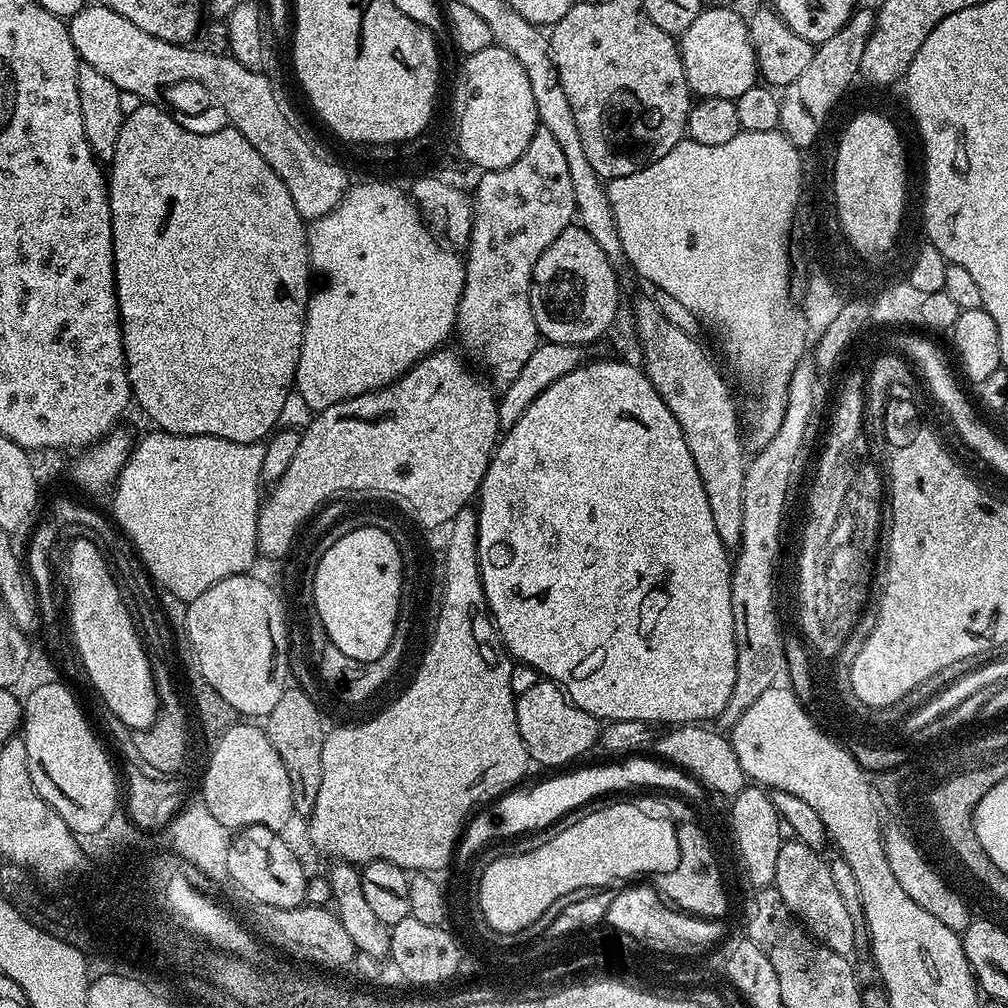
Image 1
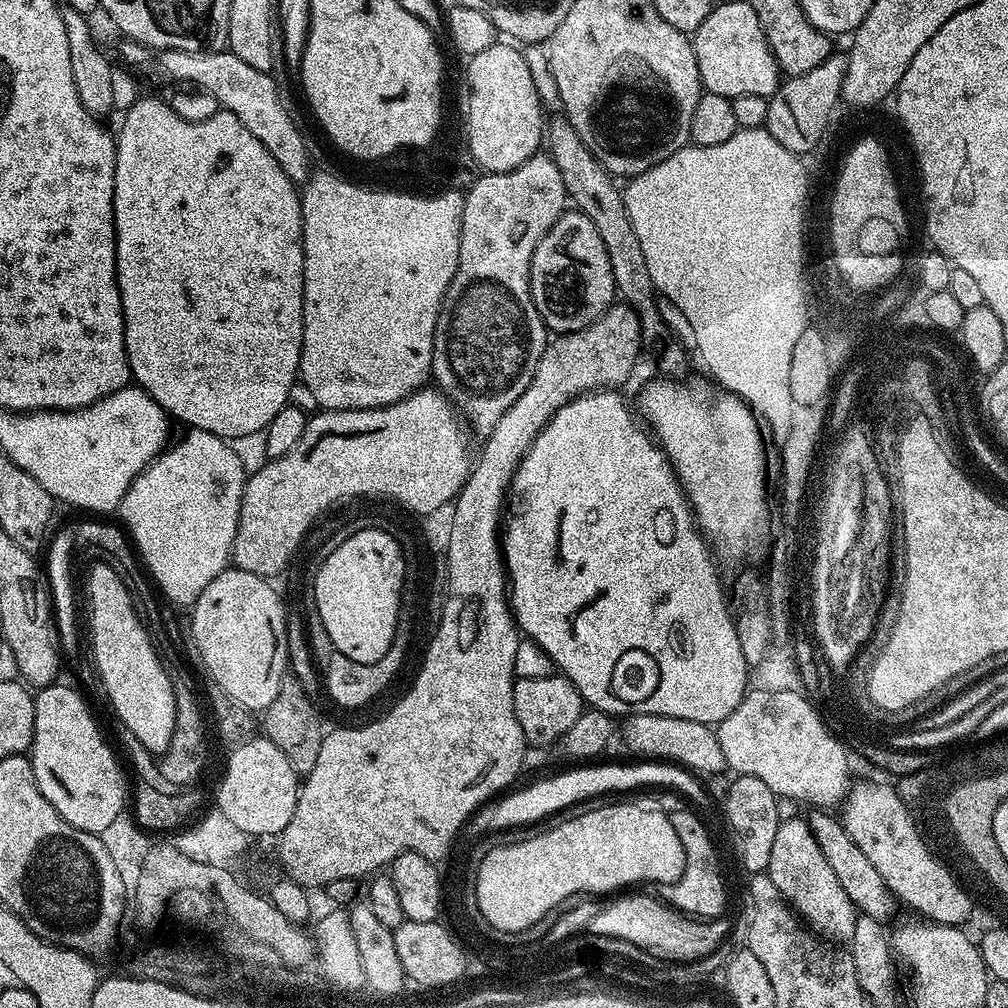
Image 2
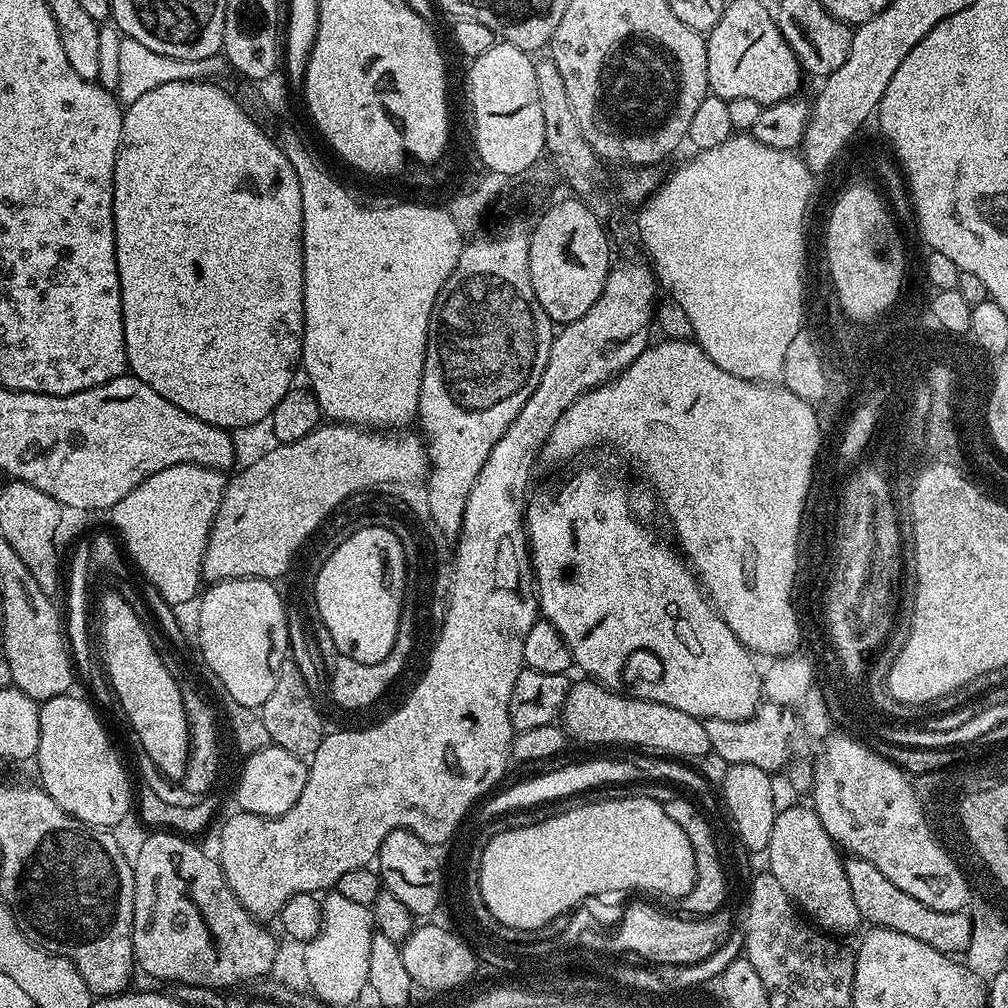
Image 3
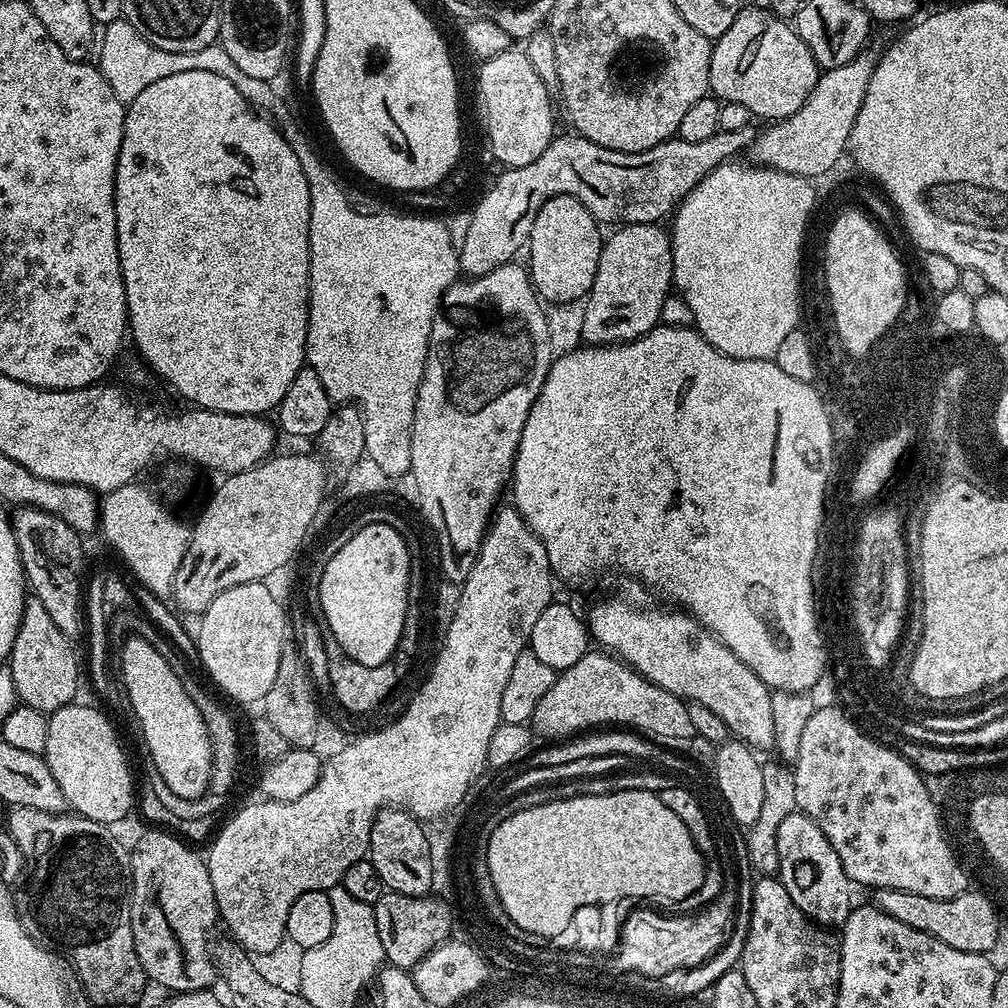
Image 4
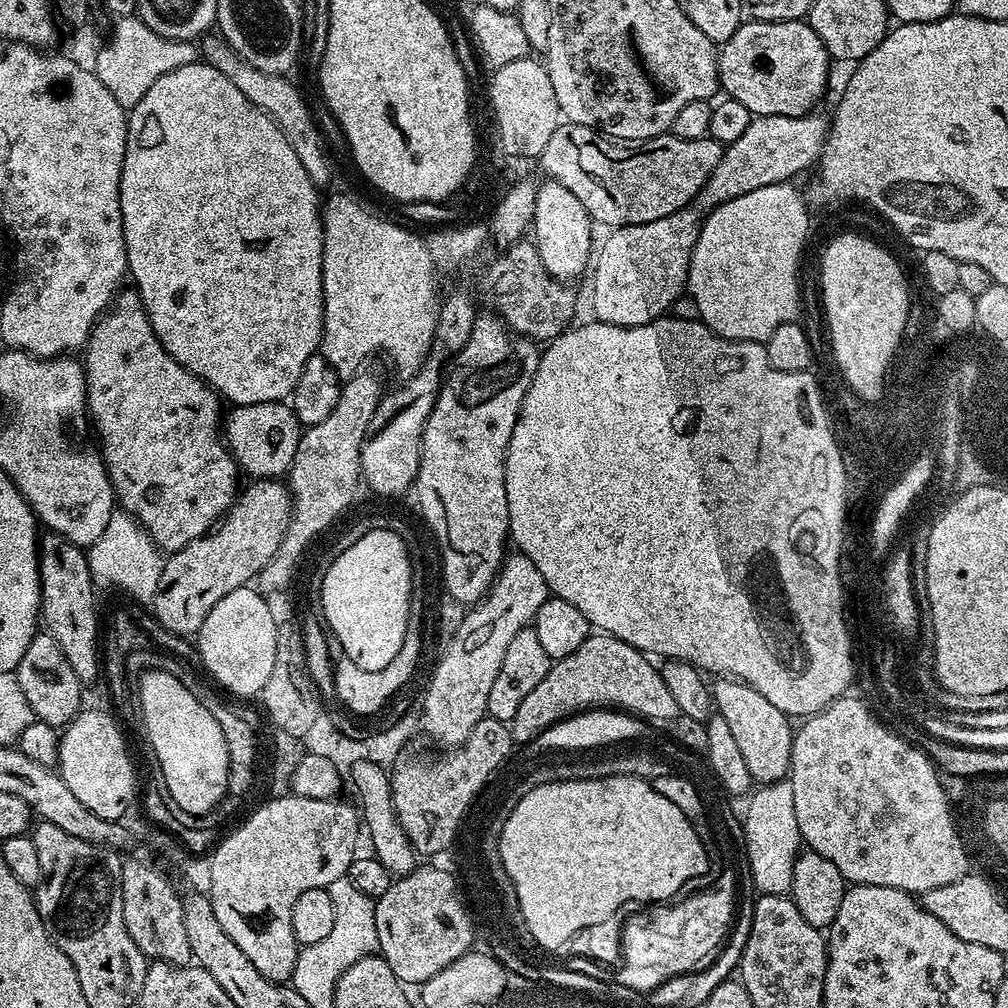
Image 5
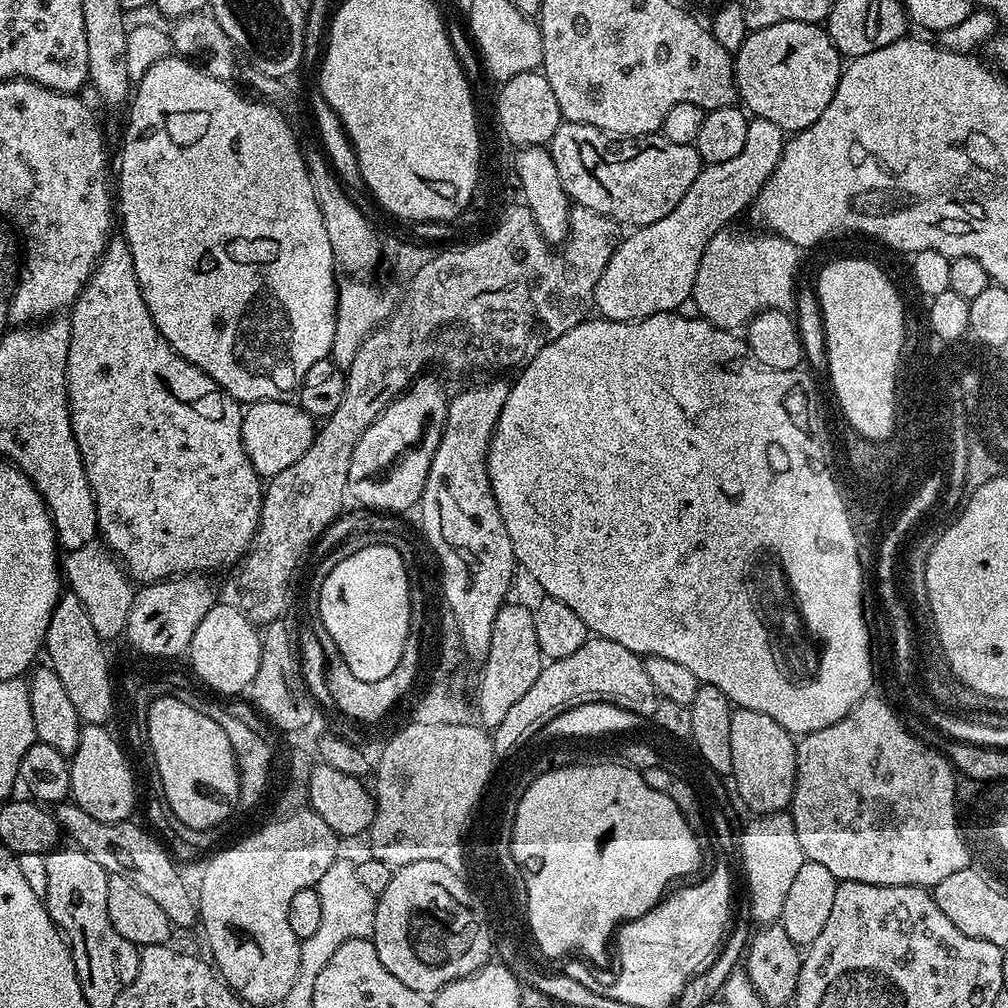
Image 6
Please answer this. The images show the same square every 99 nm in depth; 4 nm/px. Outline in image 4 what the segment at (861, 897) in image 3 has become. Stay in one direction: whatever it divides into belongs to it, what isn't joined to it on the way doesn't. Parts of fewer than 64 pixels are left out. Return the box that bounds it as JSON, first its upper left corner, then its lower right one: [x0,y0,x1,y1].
[875,890,1002,954]

